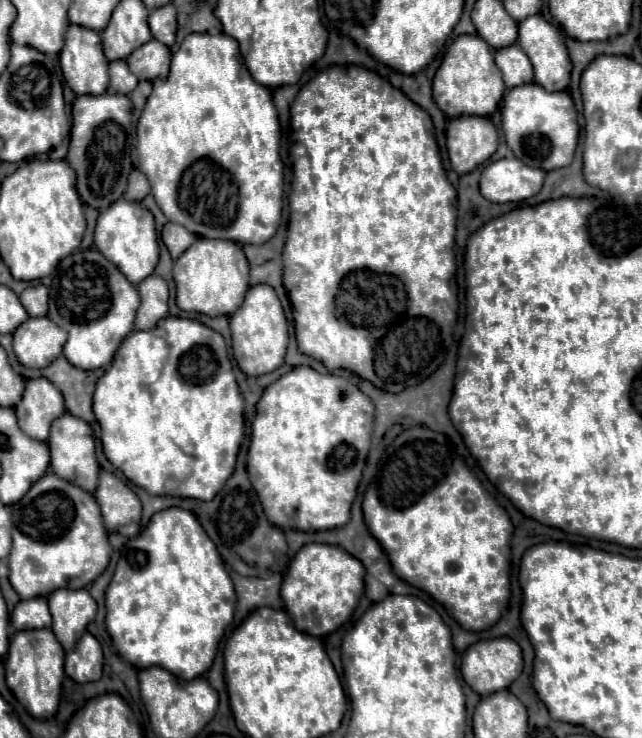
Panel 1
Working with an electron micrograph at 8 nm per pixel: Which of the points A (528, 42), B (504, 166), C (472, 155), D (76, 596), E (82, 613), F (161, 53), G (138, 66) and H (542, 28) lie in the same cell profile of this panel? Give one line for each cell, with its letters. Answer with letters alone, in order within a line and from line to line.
A H
B
C
D E
F G

